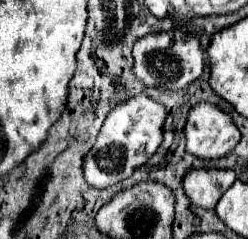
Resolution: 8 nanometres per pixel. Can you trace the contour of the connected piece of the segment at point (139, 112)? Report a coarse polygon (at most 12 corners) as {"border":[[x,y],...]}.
{"border":[[145,95],[107,115],[83,159],[87,185],[131,177],[161,143],[163,105]]}

